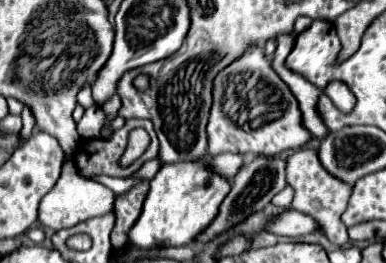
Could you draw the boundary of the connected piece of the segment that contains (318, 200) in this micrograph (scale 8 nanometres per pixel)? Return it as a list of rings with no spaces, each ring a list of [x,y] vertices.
[[[310,148],[296,150],[288,158],[286,172],[288,172],[288,184],[296,192],[292,208],[298,210],[298,212],[310,214],[318,222],[318,226],[322,228],[322,232],[328,236],[330,242],[334,242],[338,246],[344,246],[348,242],[348,232],[346,232],[346,226],[344,226],[340,216],[344,214],[344,210],[348,206],[348,200],[350,200],[350,194],[352,194],[352,186],[342,182],[340,178],[328,174],[324,170],[324,166],[320,164],[320,160],[318,160],[318,152],[310,150]]]

